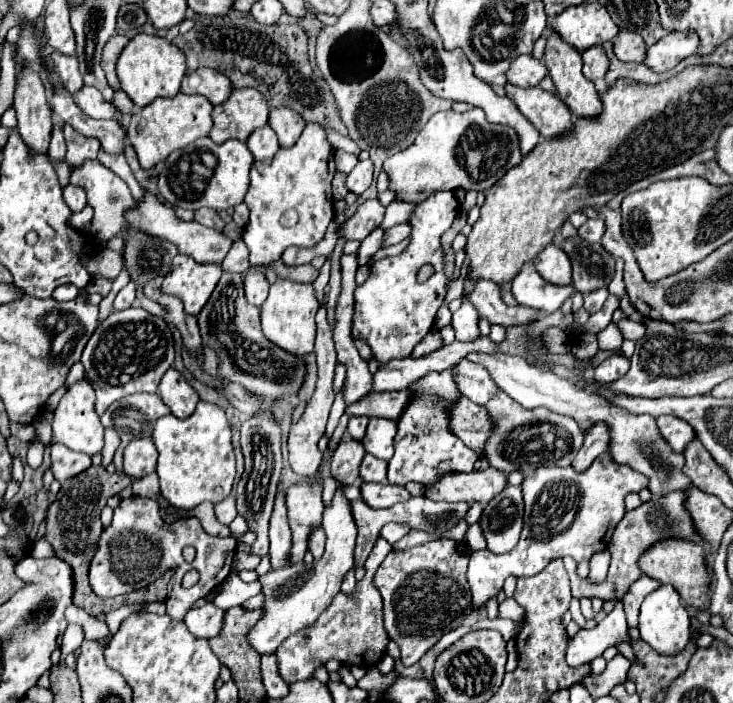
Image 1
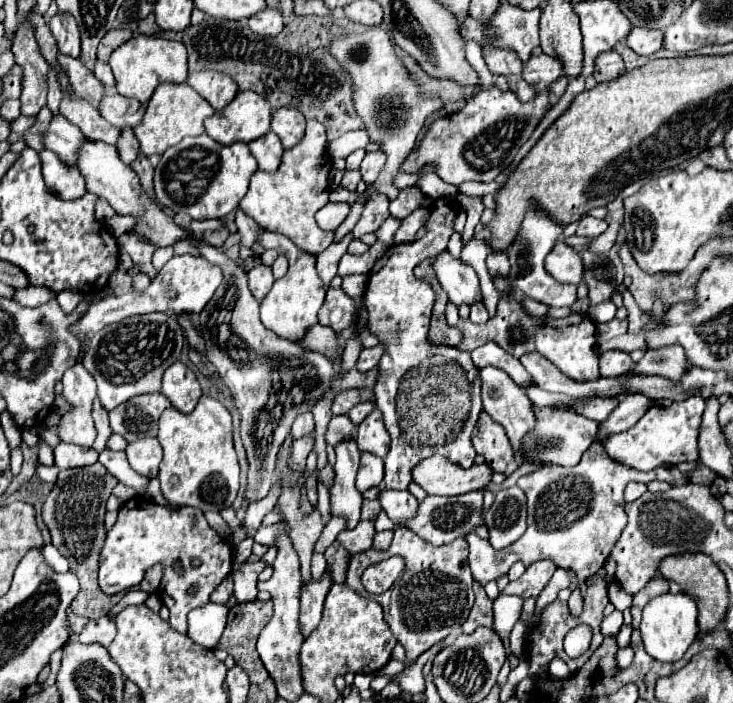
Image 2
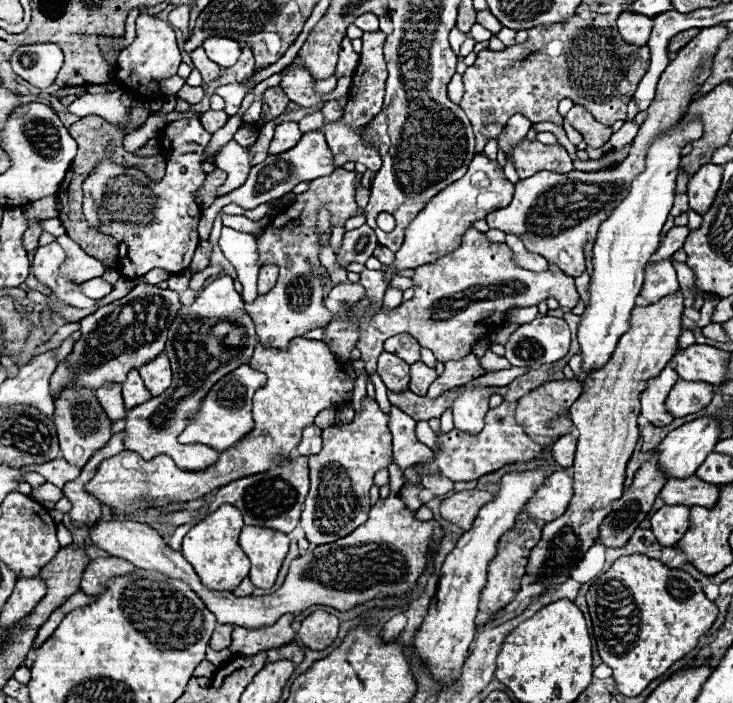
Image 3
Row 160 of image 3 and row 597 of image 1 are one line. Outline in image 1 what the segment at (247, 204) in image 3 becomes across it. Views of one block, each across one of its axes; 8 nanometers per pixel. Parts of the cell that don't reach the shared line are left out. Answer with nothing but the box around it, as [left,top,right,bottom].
[246,490,356,656]

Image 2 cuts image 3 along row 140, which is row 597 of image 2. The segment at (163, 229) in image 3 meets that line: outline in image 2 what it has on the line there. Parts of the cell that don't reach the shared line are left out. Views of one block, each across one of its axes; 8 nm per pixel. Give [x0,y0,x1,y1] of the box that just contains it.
[100,496,232,634]

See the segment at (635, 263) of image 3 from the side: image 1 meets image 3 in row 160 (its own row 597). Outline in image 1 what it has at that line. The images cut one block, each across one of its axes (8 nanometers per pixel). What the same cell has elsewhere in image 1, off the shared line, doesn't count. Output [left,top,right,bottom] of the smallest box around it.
[638,584,690,654]

